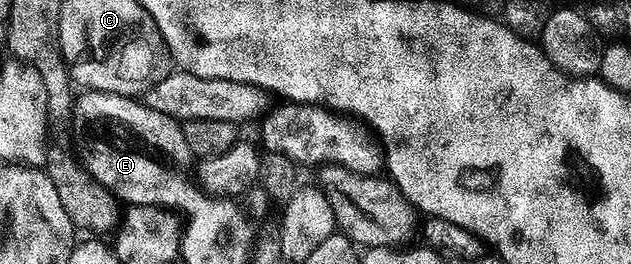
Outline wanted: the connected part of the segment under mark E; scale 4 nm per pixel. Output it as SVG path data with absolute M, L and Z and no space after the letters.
M86 90L75 99L69 124L82 167L123 205L147 204L182 213L192 211L204 200L191 176L192 153L182 133L182 124L168 114L152 110L133 96Z

